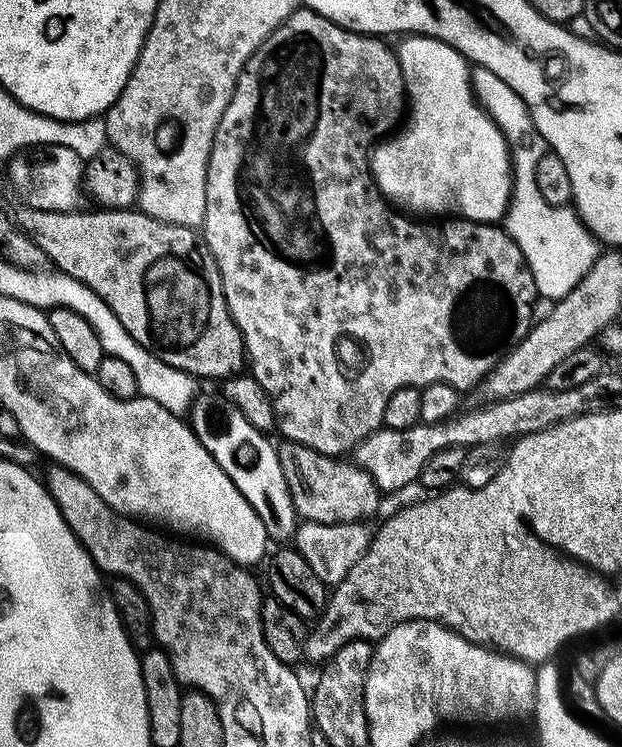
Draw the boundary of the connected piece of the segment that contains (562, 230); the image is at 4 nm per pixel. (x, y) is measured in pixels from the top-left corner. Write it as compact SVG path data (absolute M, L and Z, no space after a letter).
M476 68L472 72L472 90L480 102L480 107L502 130L512 157L512 199L508 201L503 227L512 235L514 242L518 242L518 250L522 250L526 258L537 293L558 301L570 294L570 290L578 286L590 266L594 266L598 255L598 242L581 222L573 207L552 207L539 193L538 185L534 183L534 174L540 157L536 144L541 143L541 138L528 109L518 106L516 92L506 82L502 82L498 74L485 68Z

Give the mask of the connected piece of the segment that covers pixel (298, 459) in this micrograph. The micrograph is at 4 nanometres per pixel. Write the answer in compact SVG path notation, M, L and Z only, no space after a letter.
M287 442L281 443L278 451L297 517L309 521L311 516L316 516L314 522L319 524L354 524L367 521L367 516L379 510L381 491L370 474L366 474L355 462L318 454L301 444Z

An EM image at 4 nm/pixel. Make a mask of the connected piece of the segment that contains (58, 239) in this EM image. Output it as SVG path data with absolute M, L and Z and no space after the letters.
M21 207L19 211L20 213L15 213L14 216L18 227L46 253L49 261L59 271L69 275L70 278L77 279L78 282L84 283L94 294L102 298L102 301L106 302L114 314L118 316L119 322L122 322L126 330L130 330L130 338L134 338L134 342L138 342L143 348L153 352L162 362L166 362L170 366L188 373L193 378L205 376L206 379L217 380L217 382L223 382L229 376L239 376L245 371L246 353L244 350L244 339L234 322L234 318L228 313L226 298L222 290L222 278L220 277L218 266L214 262L214 254L210 254L208 245L204 243L203 235L197 229L171 224L165 220L147 216L145 212L133 210L132 208L106 208L95 210L96 212L84 212L85 210L51 212L50 210L34 210L33 208Z

